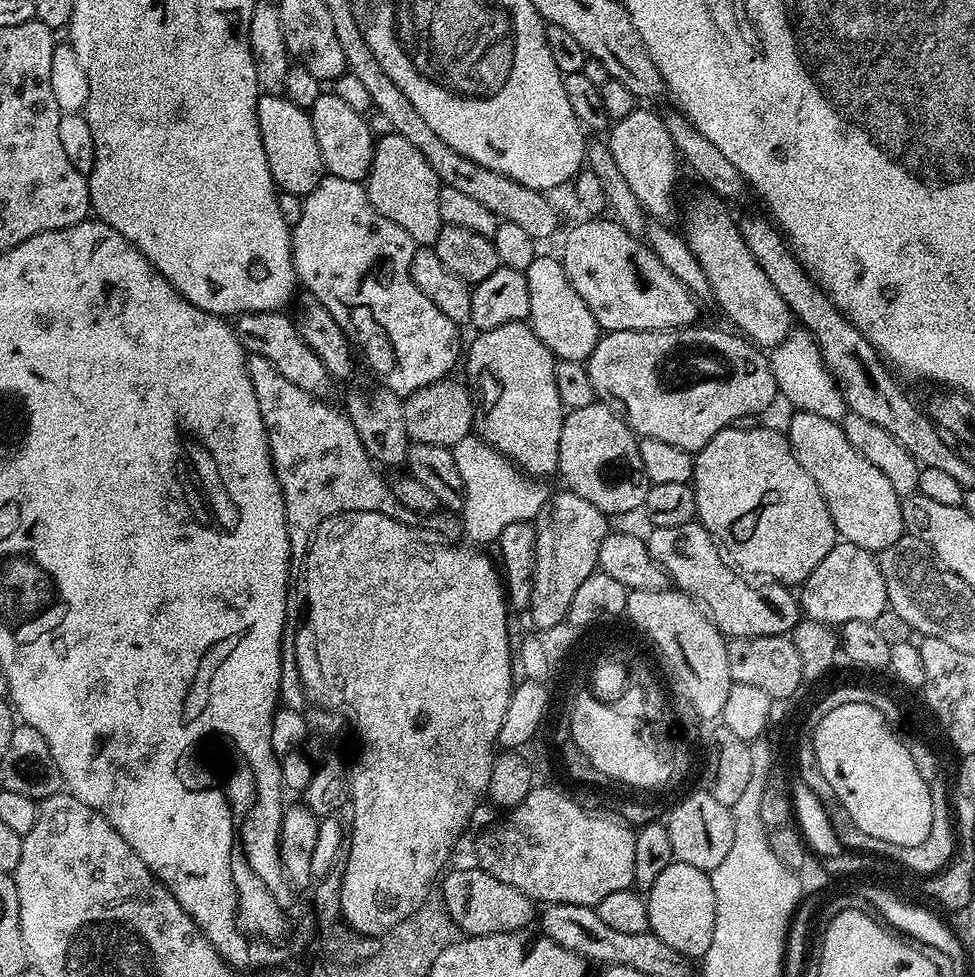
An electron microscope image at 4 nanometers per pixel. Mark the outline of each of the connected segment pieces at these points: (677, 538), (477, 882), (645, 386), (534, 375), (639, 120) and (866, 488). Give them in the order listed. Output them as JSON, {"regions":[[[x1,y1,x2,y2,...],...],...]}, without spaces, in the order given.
{"regions":[[[703,524,662,526,652,528,649,533,646,543,654,562,664,567,664,573,679,591,703,605,725,637,782,636,791,633,800,623,802,609,793,589,775,582,756,583,745,578,729,563]],[[471,867,460,868,452,873,449,871,443,877,445,880,442,903,457,929,468,936,489,936,499,932,519,932,527,929,527,924,531,920,533,923,538,912,534,901,522,894,522,890,506,882,498,882,498,878,494,878,483,868]],[[700,327,670,328,662,332,604,332,586,361,597,397,615,406,637,437,654,438,693,454,704,448,714,434,731,428,734,418,745,414,760,416,778,400,772,361,761,349,735,331]],[[508,322,506,326,496,326,494,330,480,332,477,337,477,340,466,348,467,383,480,387,480,396,478,392,478,399,472,410,475,435,511,460,521,472,533,478,548,478,548,475,555,473,560,466,560,443,566,415,564,403,562,398,558,398,558,388,554,383,556,357,544,345,542,338,534,334,532,325,527,322]],[[638,106,626,114,626,118,615,121,607,133,606,143,617,170,622,178,626,178,626,186,634,190,634,198,638,198,649,217,656,218,668,216,672,212,672,203,676,200,676,179,680,176,682,160,663,119,644,108,647,107]],[[799,410,791,413,793,416,788,420,786,435,790,446,794,450,794,458,802,462,802,470,814,478,826,506,830,510,830,518,836,527,836,535,845,544,862,546,862,550,879,554,886,546,894,546,900,536,905,535,904,523,902,522,901,496,890,486,886,474,873,466,868,459,862,458,850,441,846,439,843,427,837,421,830,418,822,418,822,414,810,414]]]}

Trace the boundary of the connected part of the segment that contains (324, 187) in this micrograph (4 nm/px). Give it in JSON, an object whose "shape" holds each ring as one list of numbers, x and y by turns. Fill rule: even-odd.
{"shape":[[325,175,324,179,318,182,318,186,314,186,312,193,303,197,303,201,302,218,298,218,298,222,291,225,292,261,294,262,297,281,303,287,304,284,308,287,305,288,307,295,318,298,318,302,322,302,322,306,326,306,326,310,330,310,334,322,338,322,338,326,344,328,345,334,358,349,362,360,362,355,364,355,365,362,372,367,371,375,380,383,385,384,392,392,399,394,401,398,412,392,417,392,420,388,430,386,435,380,445,379,451,373,448,371,455,366,456,359,459,356,461,359,462,356,462,344,460,348,461,329,454,322,450,322,450,318,446,318,446,314,442,314,442,310,438,310,438,306,434,306,434,302,430,302,430,298,426,298,426,294,422,294,422,290,418,290,418,286,414,286,414,282,410,278,410,262,417,245,413,244,410,234,406,234,406,230,402,230,402,226,390,222,390,218,382,218,382,214,378,214,378,210,374,210,374,206,370,202,367,187,354,180]]}

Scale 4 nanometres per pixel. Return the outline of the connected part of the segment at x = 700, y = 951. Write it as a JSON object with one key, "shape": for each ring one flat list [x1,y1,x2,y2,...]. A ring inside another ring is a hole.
{"shape":[[676,860,658,874,654,886,647,889,646,899,648,927,654,935,662,938,662,942,666,942,666,946,689,958,702,958,706,950,710,950,710,938,714,938,716,899,709,873]]}

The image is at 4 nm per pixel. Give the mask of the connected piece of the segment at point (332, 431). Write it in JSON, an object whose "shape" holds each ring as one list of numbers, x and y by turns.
{"shape":[[255,354,247,357,250,382,254,386,254,395,258,397,258,410,262,414,262,422,266,426,268,445,272,455,272,465,276,471,276,481,282,490,284,509,286,510,286,534,290,538,290,554,293,561,303,561,308,554,308,546,312,543,312,535,316,527,332,516,340,516,344,512,381,512,398,522,409,526,417,523,417,516,398,498,394,498,391,487,372,472,372,459,366,454,354,426,339,407,327,404,327,399,312,396,306,390,294,386,294,382,286,382,282,374,266,358]]}

